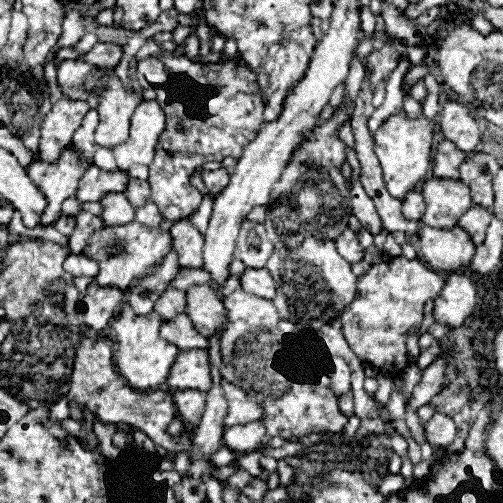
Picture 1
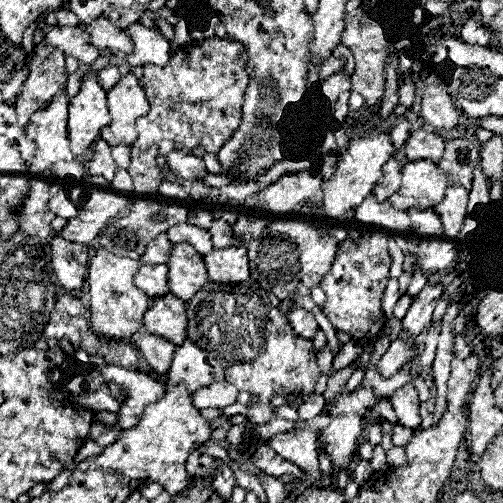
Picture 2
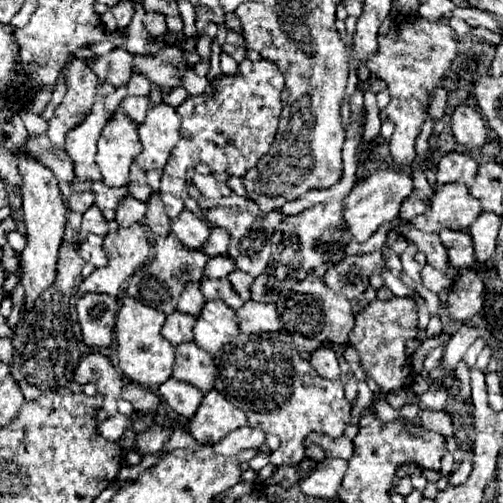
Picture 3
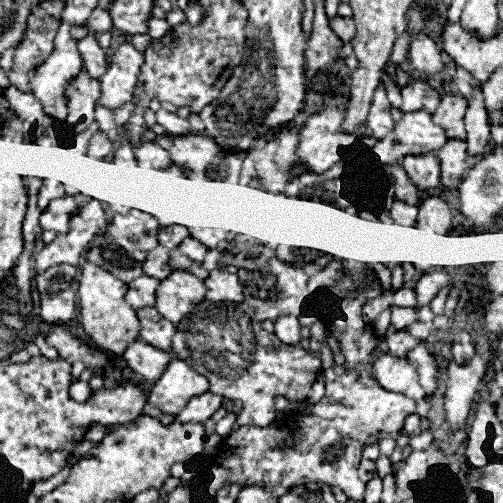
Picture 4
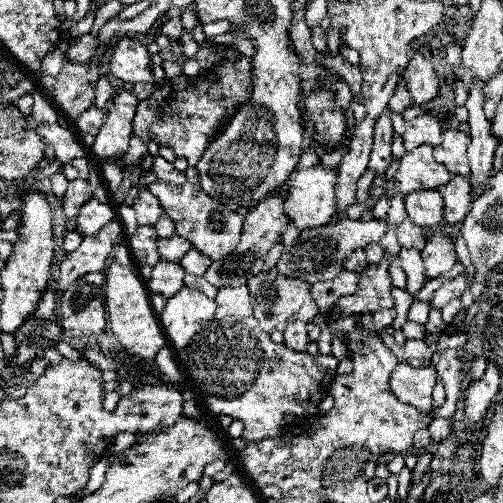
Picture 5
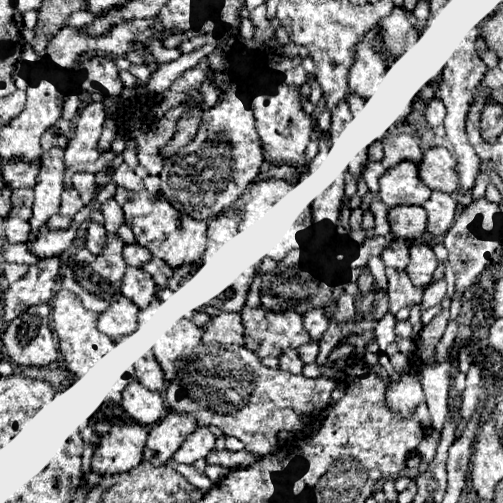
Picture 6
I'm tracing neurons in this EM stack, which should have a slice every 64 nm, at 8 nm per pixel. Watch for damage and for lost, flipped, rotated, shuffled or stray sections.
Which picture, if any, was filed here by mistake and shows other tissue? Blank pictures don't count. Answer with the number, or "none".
none

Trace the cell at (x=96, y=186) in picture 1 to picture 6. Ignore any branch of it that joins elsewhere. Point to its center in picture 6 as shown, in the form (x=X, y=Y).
(x=86, y=183)

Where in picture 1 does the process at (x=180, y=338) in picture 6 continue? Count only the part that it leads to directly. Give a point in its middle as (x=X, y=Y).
(x=208, y=312)

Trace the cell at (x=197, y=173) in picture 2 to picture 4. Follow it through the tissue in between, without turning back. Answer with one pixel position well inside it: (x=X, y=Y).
(x=171, y=122)

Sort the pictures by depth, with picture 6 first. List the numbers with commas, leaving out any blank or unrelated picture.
6, 5, 4, 3, 2, 1

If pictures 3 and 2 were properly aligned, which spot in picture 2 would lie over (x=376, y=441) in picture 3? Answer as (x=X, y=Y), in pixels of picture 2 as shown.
(x=348, y=397)

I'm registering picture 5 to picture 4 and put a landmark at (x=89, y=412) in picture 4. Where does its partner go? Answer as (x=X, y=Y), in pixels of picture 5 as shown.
(x=120, y=420)

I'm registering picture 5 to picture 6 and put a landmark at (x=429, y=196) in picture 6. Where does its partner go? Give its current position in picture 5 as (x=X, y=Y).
(x=446, y=178)

